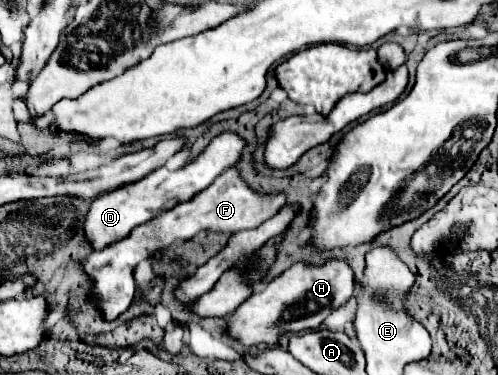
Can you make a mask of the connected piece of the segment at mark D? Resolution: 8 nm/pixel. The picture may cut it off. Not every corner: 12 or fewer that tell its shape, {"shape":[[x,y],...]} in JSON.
{"shape":[[222,132],[186,166],[162,166],[92,202],[94,250],[190,200],[242,158]]}

